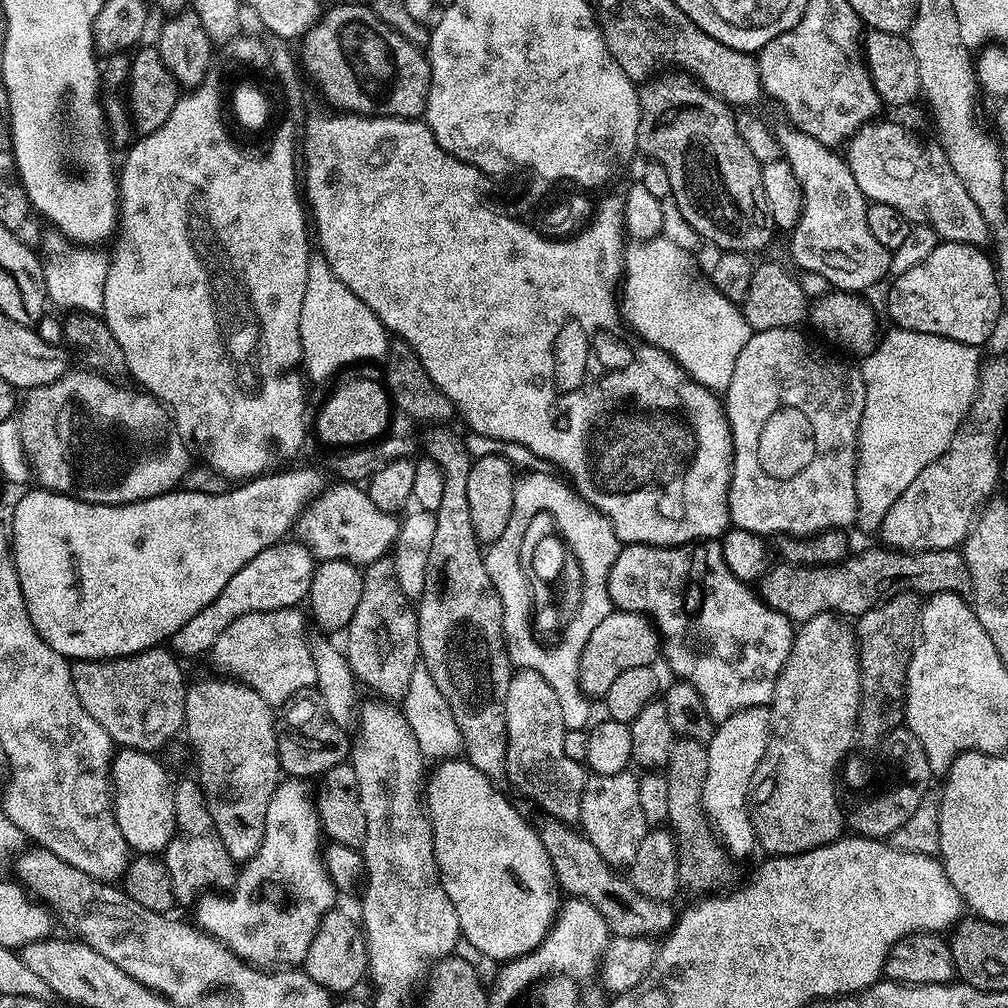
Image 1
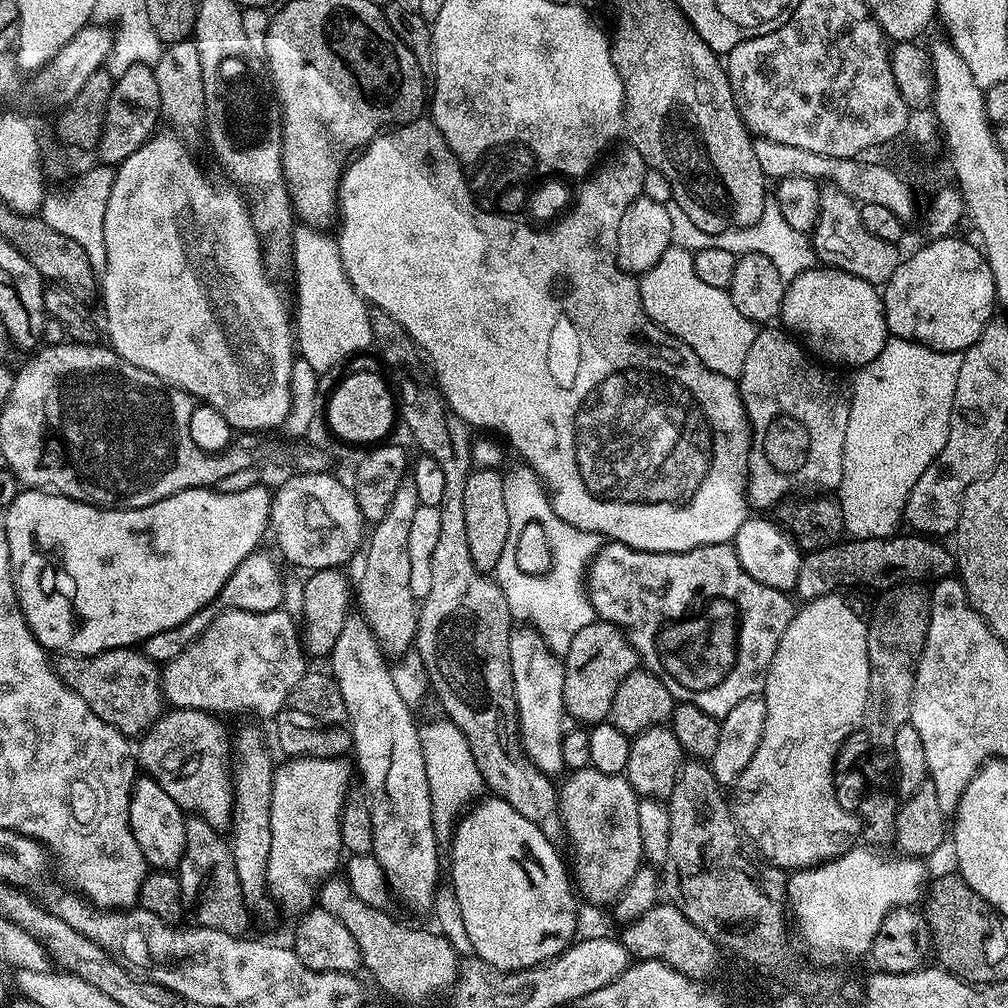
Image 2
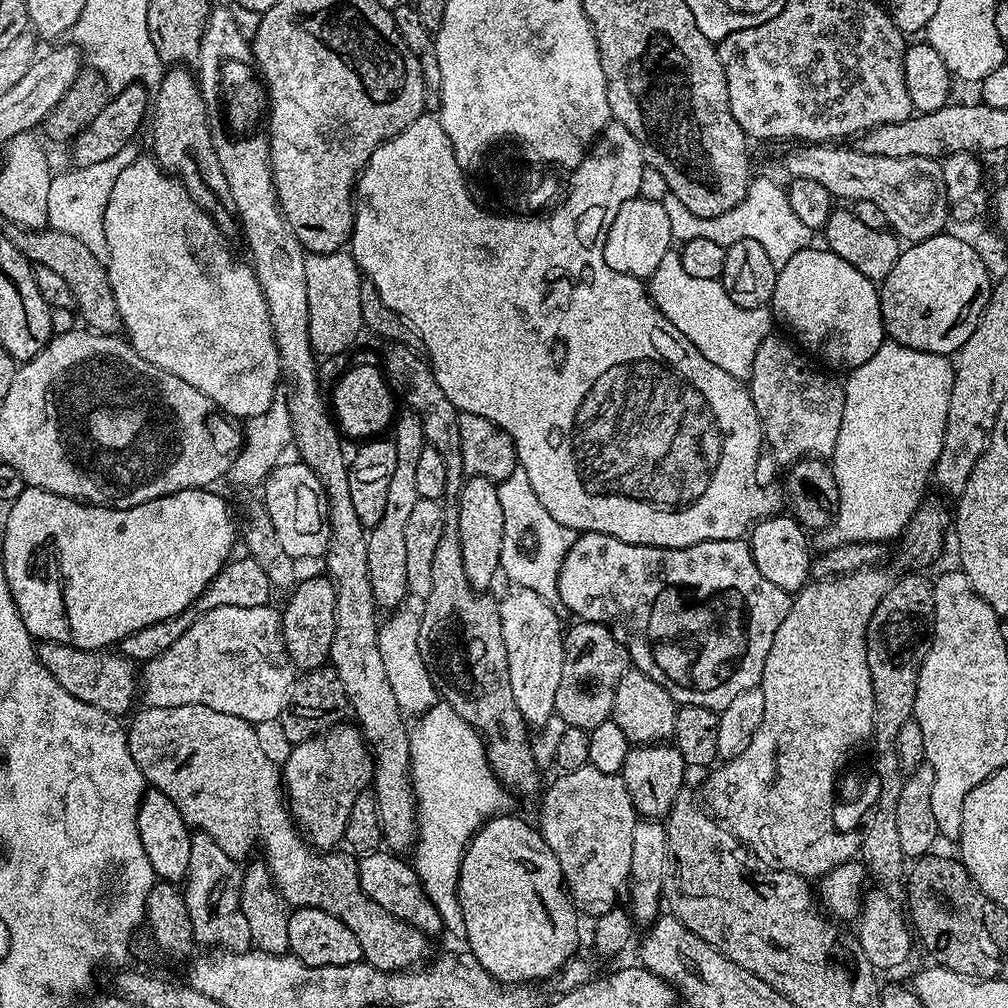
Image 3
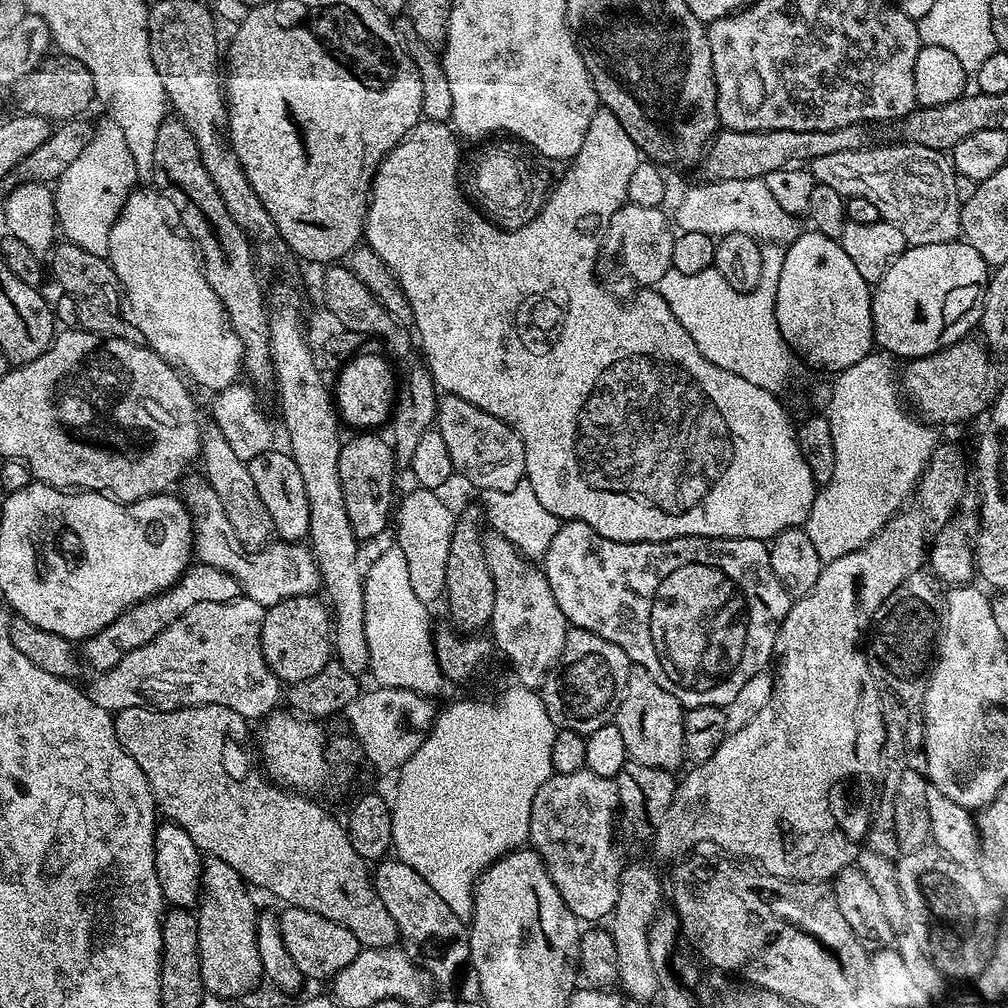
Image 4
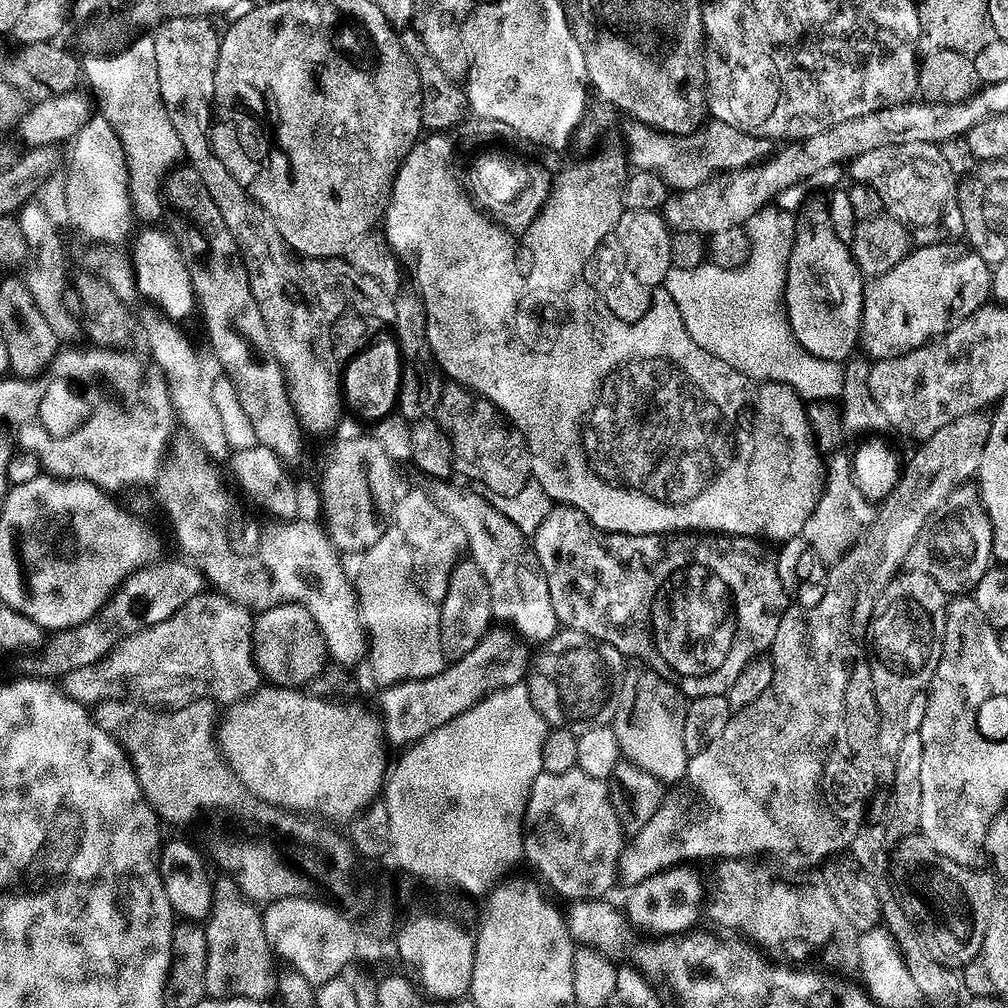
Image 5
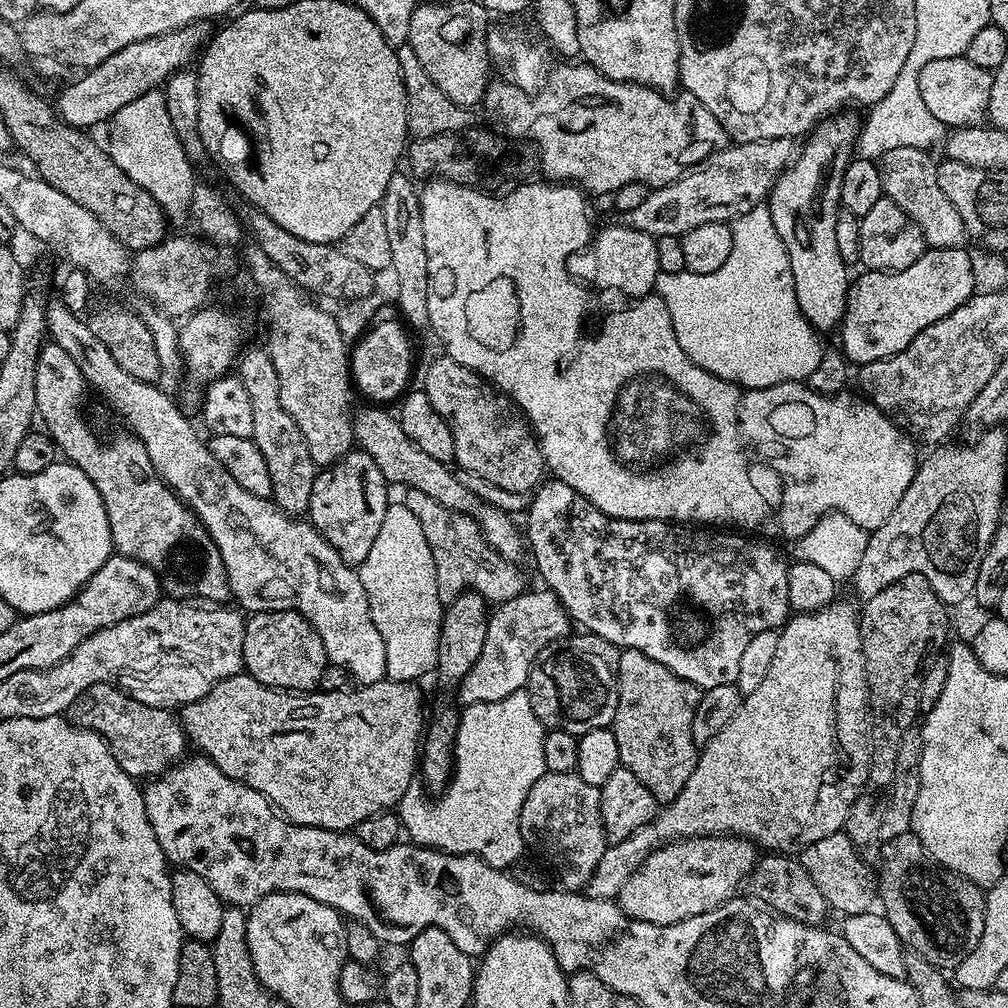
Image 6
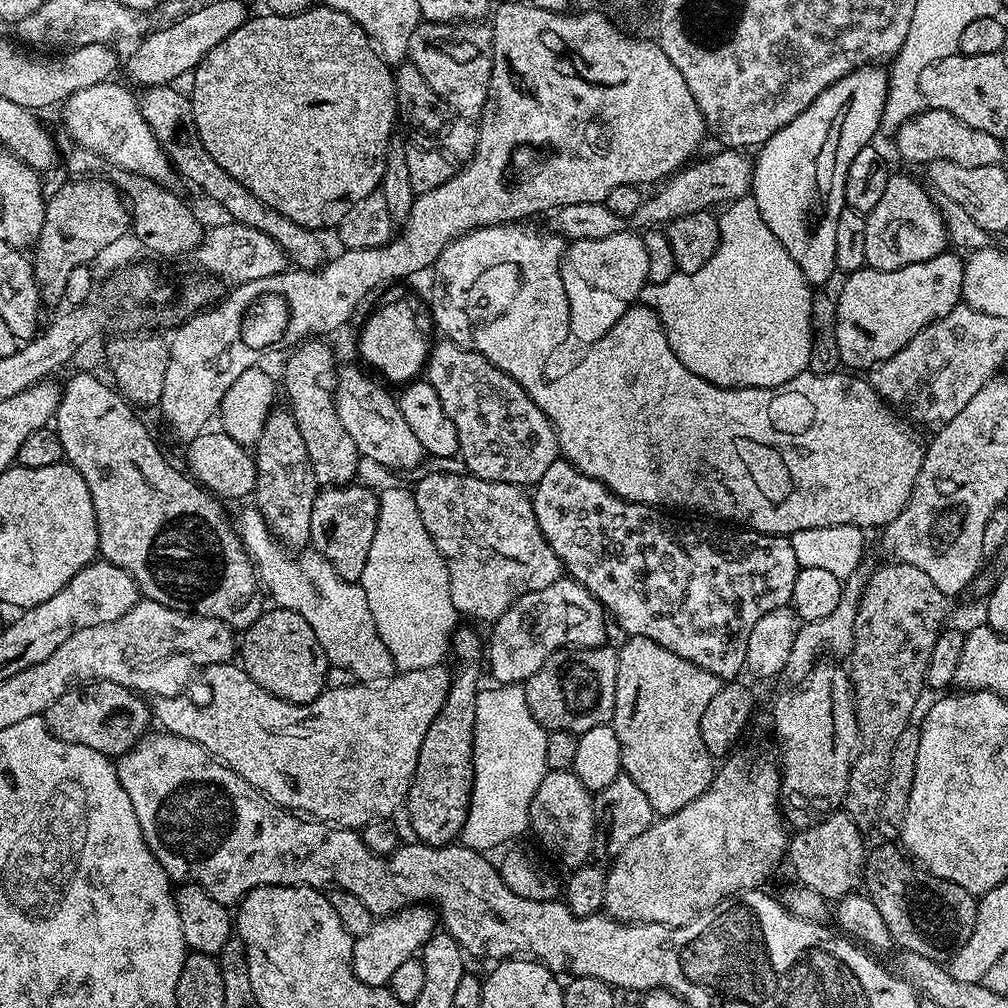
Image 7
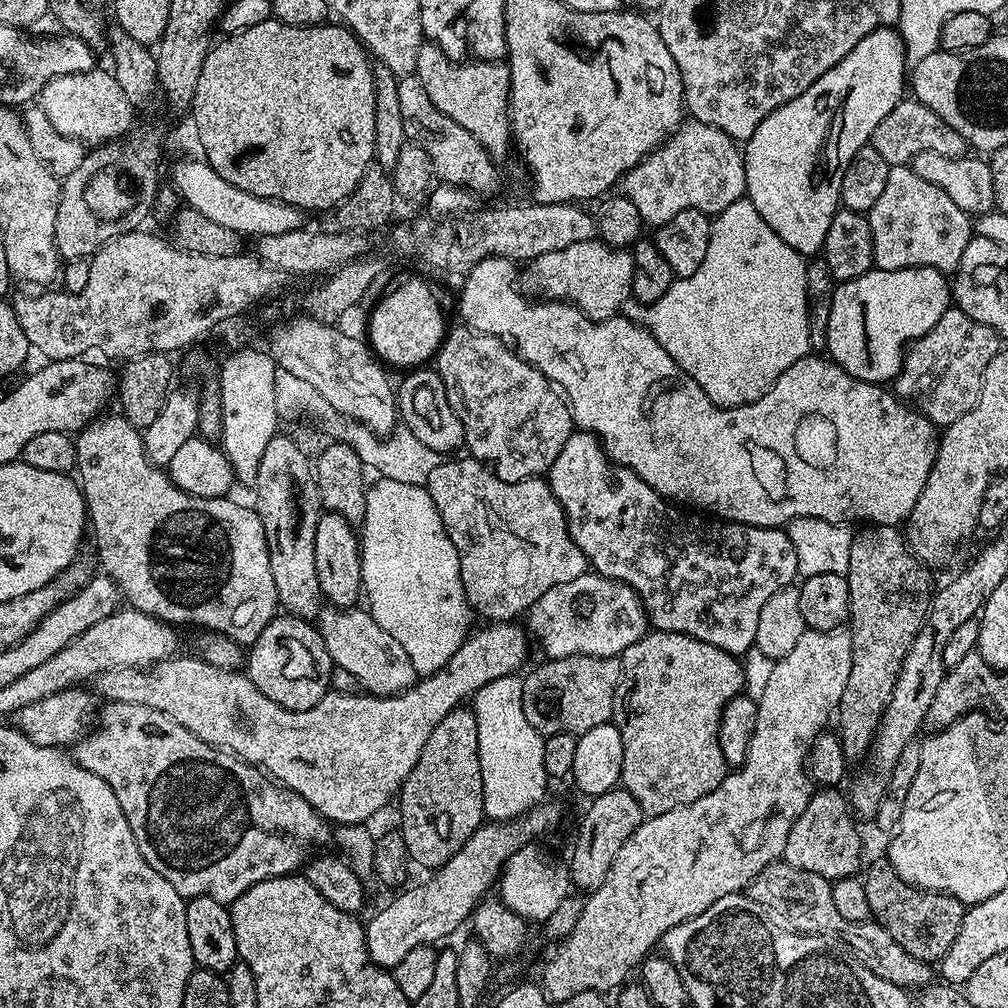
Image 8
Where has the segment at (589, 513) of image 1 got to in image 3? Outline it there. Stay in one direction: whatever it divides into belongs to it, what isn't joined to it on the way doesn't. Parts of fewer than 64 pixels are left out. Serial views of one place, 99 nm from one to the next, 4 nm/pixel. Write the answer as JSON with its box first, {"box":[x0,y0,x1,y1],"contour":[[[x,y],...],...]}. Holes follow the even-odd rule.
{"box":[496,466,574,598],"contour":[[[517,466],[507,478],[497,483],[496,489],[504,519],[502,554],[500,555],[503,575],[508,575],[513,580],[511,582],[513,585],[534,590],[545,598],[555,597],[560,567],[574,539],[572,529],[562,526],[562,522],[554,522],[554,518],[550,518],[546,506],[542,506],[542,502],[538,502],[538,494],[534,494],[534,486],[530,486],[530,478],[526,478],[526,470]],[[530,532],[536,536],[536,540],[540,540],[540,550],[538,548],[518,548],[518,542]]]}

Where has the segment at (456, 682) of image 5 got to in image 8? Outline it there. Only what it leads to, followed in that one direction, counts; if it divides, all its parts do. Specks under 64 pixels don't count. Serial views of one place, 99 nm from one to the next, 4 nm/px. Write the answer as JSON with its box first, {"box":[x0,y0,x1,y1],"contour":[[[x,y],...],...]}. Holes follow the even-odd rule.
{"box":[527,570,650,660],"contour":[[[591,570],[574,578],[574,582],[562,582],[562,586],[546,590],[546,594],[528,608],[527,620],[531,639],[540,643],[543,655],[549,660],[567,656],[619,657],[650,631],[640,595],[630,586],[598,576]]]}

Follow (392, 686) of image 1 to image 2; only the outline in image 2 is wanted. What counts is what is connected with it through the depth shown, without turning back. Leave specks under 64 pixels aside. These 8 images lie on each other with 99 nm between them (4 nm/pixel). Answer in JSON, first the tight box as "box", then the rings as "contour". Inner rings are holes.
{"box":[354,475,420,658],"contour":[[[404,475],[394,492],[386,514],[375,521],[373,530],[363,549],[364,569],[360,572],[360,585],[355,585],[354,596],[360,599],[359,615],[363,617],[368,629],[380,646],[385,657],[399,658],[413,647],[416,639],[418,619],[418,601],[410,590],[410,525],[414,510],[420,508],[418,490],[414,487],[414,478]]]}

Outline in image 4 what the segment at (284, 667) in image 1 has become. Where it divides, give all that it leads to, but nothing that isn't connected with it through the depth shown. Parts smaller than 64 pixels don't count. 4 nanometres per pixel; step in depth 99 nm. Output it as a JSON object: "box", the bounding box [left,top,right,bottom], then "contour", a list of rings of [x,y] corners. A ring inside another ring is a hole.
{"box":[86,595,282,722],"contour":[[[241,595],[239,600],[234,600],[231,604],[227,604],[226,602],[198,602],[198,606],[194,606],[186,614],[182,614],[182,618],[170,622],[170,626],[166,626],[166,630],[162,630],[162,634],[158,634],[153,640],[146,642],[146,646],[142,646],[138,650],[130,650],[130,654],[126,654],[109,672],[99,673],[95,677],[96,681],[90,686],[87,685],[86,691],[88,696],[94,702],[98,702],[98,706],[102,706],[106,711],[113,714],[126,710],[127,708],[159,708],[161,710],[167,710],[169,708],[193,708],[195,704],[217,704],[218,706],[226,706],[230,710],[242,714],[244,719],[249,722],[263,721],[279,705],[276,703],[279,700],[281,703],[282,700],[282,681],[268,669],[268,663],[262,654],[262,646],[260,645],[260,635],[262,634],[262,622],[264,621],[265,611],[261,604],[254,602],[245,595]]]}

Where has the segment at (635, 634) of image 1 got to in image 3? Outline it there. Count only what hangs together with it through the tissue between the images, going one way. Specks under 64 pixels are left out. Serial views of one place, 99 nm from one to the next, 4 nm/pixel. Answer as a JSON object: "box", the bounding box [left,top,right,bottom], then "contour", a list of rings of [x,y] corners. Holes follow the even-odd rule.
{"box":[554,623,630,728],"contour":[[[573,623],[572,629],[564,632],[564,665],[562,682],[558,682],[558,694],[554,694],[555,715],[559,716],[569,728],[597,728],[603,720],[609,719],[614,706],[614,690],[622,682],[622,674],[630,667],[628,651],[612,636],[604,624]]]}

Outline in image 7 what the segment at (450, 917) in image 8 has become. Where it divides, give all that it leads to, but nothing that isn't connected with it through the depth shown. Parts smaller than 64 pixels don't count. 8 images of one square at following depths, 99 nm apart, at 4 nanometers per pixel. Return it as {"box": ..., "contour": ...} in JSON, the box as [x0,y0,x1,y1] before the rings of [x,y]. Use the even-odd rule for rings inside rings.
{"box":[352,904,437,986],"contour":[[[414,904],[411,908],[403,908],[401,912],[377,919],[365,936],[353,939],[352,973],[366,986],[387,986],[390,978],[394,978],[394,970],[398,970],[402,962],[413,959],[437,928],[437,913],[423,904]]]}

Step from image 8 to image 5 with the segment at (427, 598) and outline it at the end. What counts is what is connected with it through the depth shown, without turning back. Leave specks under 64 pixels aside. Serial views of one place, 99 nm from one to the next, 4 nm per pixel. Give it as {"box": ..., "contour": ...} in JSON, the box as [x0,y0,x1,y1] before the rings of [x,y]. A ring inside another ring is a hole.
{"box":[354,526,446,686],"contour":[[[390,526],[359,557],[360,565],[354,572],[356,598],[360,601],[360,617],[364,623],[364,631],[368,633],[368,654],[366,668],[372,671],[372,680],[379,686],[401,684],[403,680],[425,680],[438,674],[446,667],[446,657],[440,646],[440,610],[438,605],[430,602],[416,585],[416,577],[412,575],[412,555],[410,546],[406,546],[406,538],[402,530]]]}

